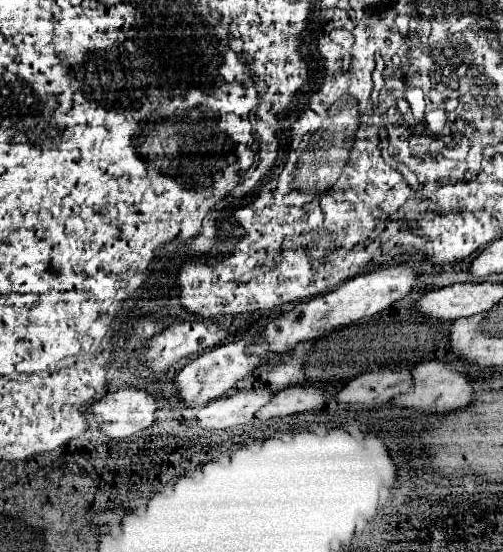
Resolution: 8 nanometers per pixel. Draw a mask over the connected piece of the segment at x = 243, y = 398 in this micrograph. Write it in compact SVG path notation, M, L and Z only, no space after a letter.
M267 388L239 390L233 396L213 400L205 404L197 418L207 430L225 430L231 426L247 424L255 418L255 412L263 408L273 398L273 392Z

